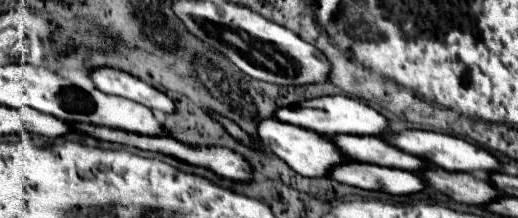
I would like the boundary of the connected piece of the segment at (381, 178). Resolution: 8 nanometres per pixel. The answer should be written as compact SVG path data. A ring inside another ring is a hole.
M349 162L335 166L329 174L331 178L339 180L341 184L357 186L363 190L381 190L387 194L415 194L425 190L425 180L419 174L387 168L387 166L375 166L365 162Z

